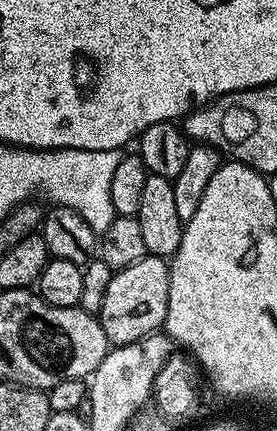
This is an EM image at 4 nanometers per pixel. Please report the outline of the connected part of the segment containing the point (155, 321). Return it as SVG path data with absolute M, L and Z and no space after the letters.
M142 257L133 267L116 269L105 291L105 303L97 314L108 342L112 346L133 343L145 335L164 328L169 311L169 279L171 270L162 257Z

